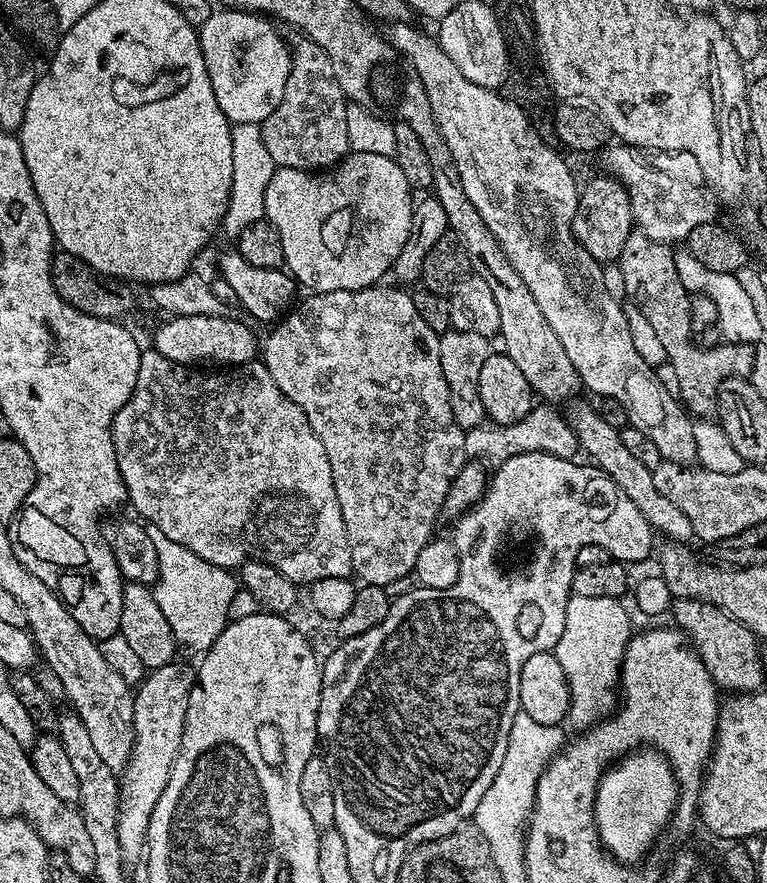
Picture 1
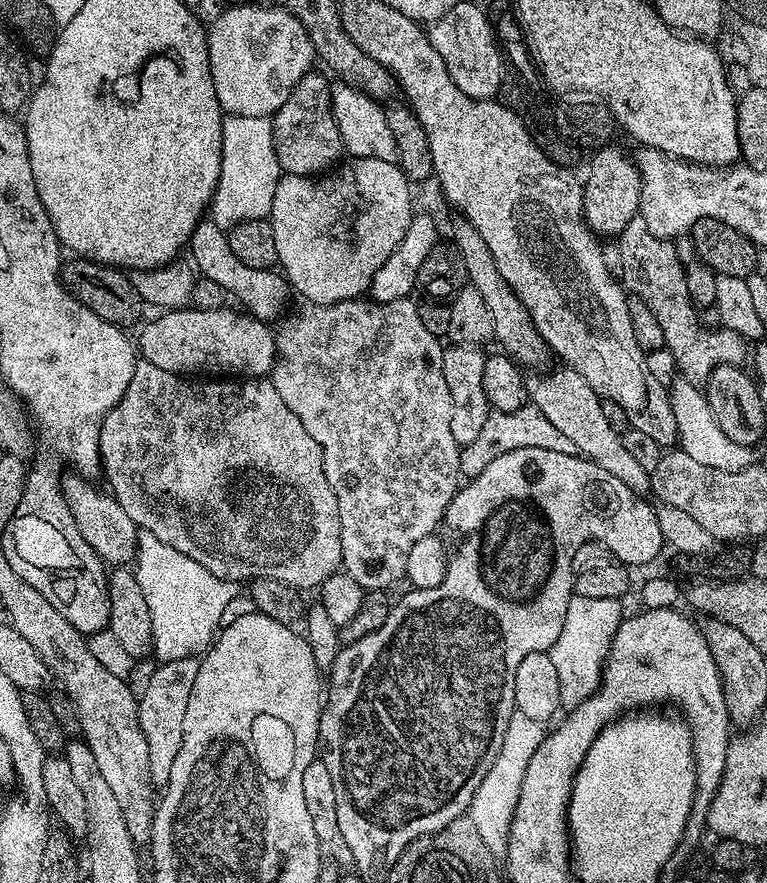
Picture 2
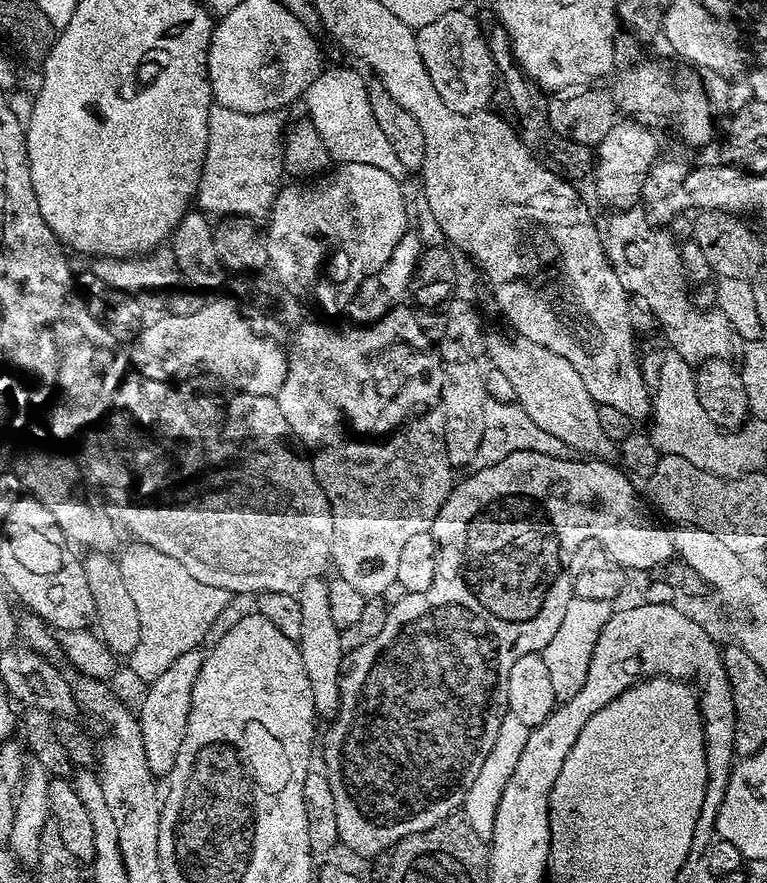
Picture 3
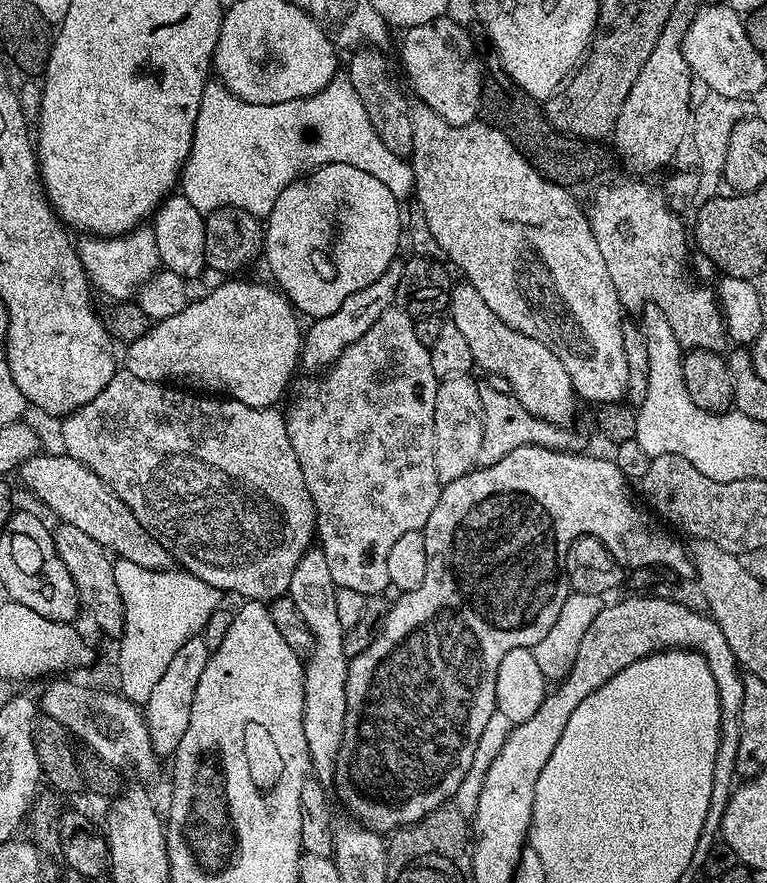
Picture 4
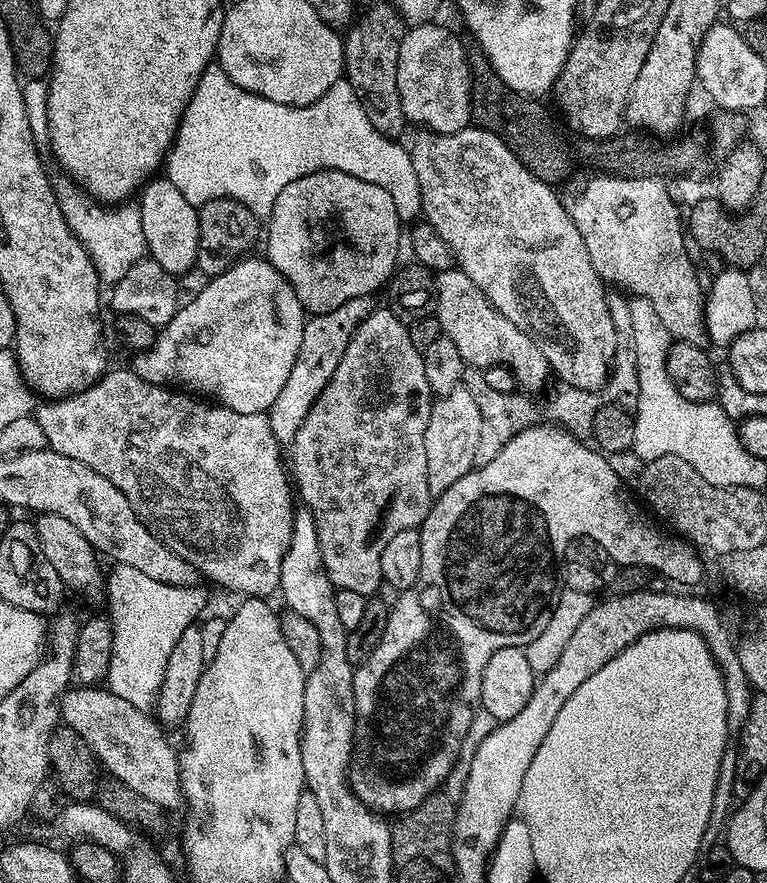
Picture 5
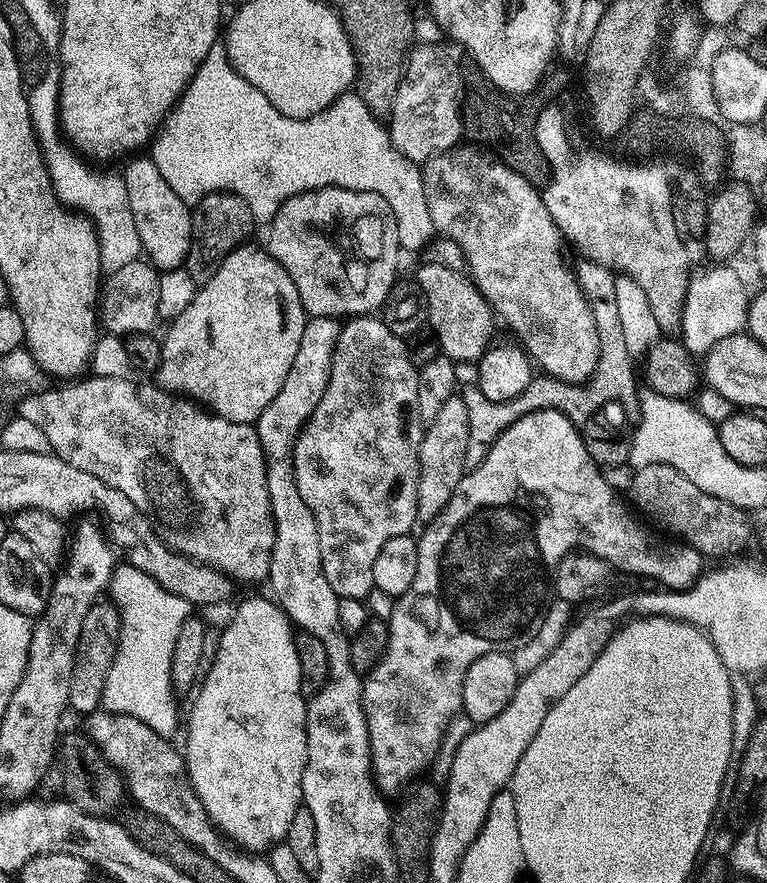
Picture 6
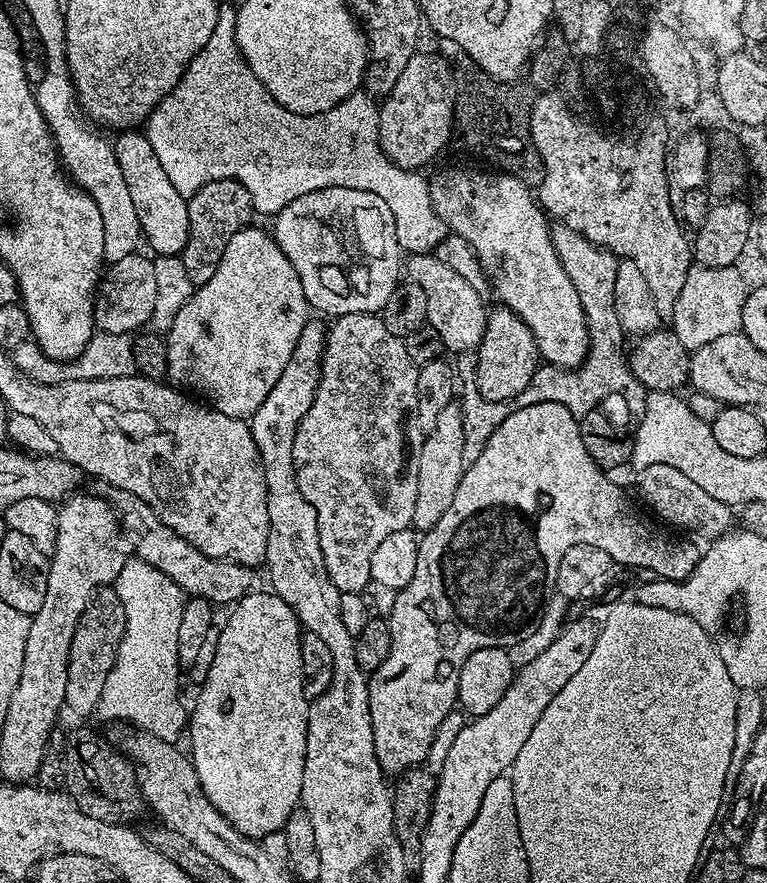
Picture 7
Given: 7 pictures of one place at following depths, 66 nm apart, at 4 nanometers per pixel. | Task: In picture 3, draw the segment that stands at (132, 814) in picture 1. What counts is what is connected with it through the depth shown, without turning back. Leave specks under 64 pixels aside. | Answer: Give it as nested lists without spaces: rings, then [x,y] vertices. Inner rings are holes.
[[[192,648],[174,658],[167,670],[147,685],[148,693],[138,707],[142,746],[146,746],[146,762],[150,762],[152,775],[157,778],[167,777],[174,762],[178,762],[178,750],[182,750],[182,738],[186,738],[194,682],[202,670],[204,657],[205,653],[200,648]]]

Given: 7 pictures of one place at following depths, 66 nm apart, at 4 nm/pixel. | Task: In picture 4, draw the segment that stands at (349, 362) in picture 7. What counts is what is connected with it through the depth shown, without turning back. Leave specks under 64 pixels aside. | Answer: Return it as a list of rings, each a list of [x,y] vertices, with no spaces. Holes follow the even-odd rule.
[[[390,307],[354,342],[343,354],[336,359],[336,363],[323,373],[324,381],[321,384],[312,384],[296,400],[292,410],[288,410],[286,419],[288,422],[288,437],[294,446],[294,452],[302,466],[302,472],[306,478],[306,486],[312,495],[312,501],[316,507],[316,526],[318,531],[318,548],[324,553],[326,566],[330,566],[330,578],[334,578],[337,588],[346,590],[358,590],[358,594],[375,598],[379,592],[389,591],[390,569],[387,559],[390,558],[390,550],[394,542],[402,538],[402,534],[419,532],[426,526],[426,522],[433,512],[434,506],[438,506],[438,498],[442,482],[438,478],[438,466],[434,458],[434,402],[438,378],[434,374],[434,366],[430,360],[430,348],[422,339],[418,331],[416,321],[409,316],[403,308]]]

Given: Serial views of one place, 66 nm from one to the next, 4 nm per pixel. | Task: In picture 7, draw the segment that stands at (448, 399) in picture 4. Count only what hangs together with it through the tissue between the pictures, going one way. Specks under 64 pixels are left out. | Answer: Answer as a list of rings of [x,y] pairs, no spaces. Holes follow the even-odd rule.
[[[453,402],[438,414],[434,426],[427,429],[420,441],[418,454],[418,498],[414,498],[414,518],[411,527],[417,533],[429,532],[438,526],[438,518],[446,514],[450,502],[454,502],[454,493],[458,490],[458,482],[462,482],[466,467],[462,458],[462,442],[464,441],[464,423],[459,403]]]

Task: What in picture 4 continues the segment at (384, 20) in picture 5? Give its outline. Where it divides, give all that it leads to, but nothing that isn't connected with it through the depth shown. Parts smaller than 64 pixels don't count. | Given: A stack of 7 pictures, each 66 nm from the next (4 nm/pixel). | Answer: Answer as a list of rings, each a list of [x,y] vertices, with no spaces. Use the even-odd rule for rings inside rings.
[[[364,46],[349,55],[352,57],[348,60],[346,79],[358,90],[358,98],[362,98],[366,114],[370,114],[370,122],[378,138],[382,138],[382,142],[386,142],[387,148],[394,150],[394,154],[405,158],[411,157],[414,146],[414,122],[413,113],[408,112],[408,100],[404,97],[399,82],[392,77],[391,62],[382,53],[368,49],[369,47]]]

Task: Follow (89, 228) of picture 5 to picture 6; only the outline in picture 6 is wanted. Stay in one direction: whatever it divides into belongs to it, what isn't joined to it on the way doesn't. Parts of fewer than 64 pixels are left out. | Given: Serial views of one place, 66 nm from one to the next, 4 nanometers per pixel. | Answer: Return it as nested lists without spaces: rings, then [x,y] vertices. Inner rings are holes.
[[[45,143],[42,148],[44,162],[48,166],[48,177],[52,180],[52,189],[65,208],[83,214],[90,221],[99,246],[101,271],[105,275],[112,275],[122,266],[130,266],[130,262],[139,260],[142,256],[138,231],[127,202],[123,179],[116,177],[115,180],[112,176],[99,176],[96,172],[90,172],[83,164],[85,161],[71,147],[61,144]]]

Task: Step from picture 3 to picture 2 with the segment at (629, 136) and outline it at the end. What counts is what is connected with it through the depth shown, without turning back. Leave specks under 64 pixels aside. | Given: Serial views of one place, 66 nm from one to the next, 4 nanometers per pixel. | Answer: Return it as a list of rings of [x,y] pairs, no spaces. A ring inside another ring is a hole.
[[[609,142],[591,153],[592,161],[588,164],[588,177],[583,177],[584,220],[590,231],[597,237],[619,237],[630,222],[637,219],[640,211],[640,172],[636,169],[635,159],[627,156],[616,144]]]

